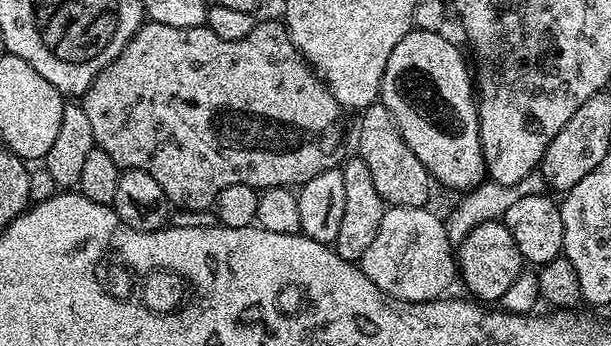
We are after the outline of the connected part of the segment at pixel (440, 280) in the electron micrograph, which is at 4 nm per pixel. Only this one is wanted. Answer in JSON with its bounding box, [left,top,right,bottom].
[358,205,458,301]

